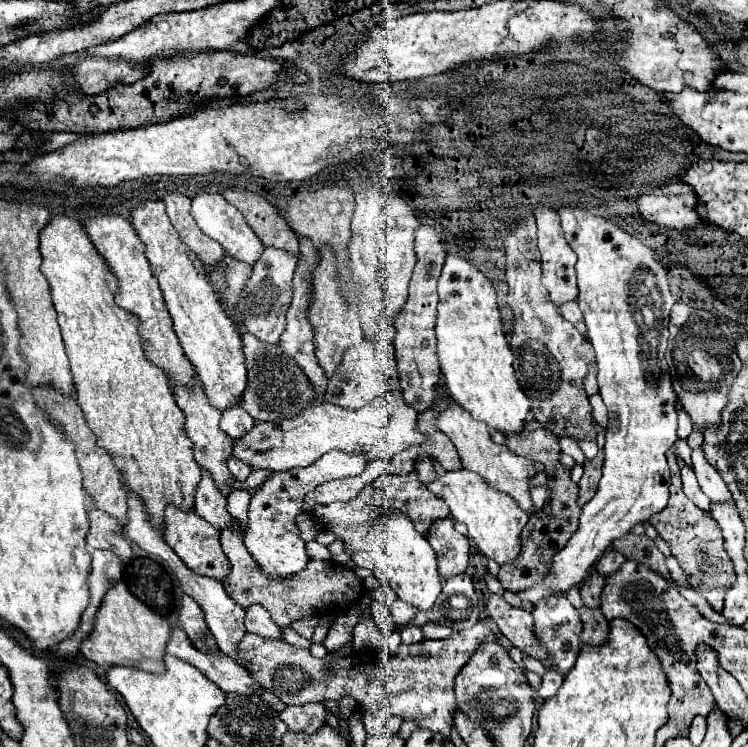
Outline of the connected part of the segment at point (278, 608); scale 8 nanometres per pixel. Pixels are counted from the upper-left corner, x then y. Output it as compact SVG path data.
M226 529L220 535L220 543L232 565L230 575L224 583L226 593L242 609L248 609L254 603L262 605L272 615L272 621L280 627L288 627L292 621L298 621L302 617L340 613L346 607L358 603L358 599L362 597L362 591L364 591L362 581L354 575L354 571L344 569L336 561L308 561L308 567L298 575L294 575L294 579L282 579L282 583L274 583L272 579L266 579L266 575L258 571L258 565L254 563L248 549L244 547L242 535Z

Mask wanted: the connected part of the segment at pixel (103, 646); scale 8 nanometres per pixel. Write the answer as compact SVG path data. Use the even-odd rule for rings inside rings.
M120 581L106 593L106 599L102 601L102 607L96 615L94 633L82 643L82 655L102 667L124 665L148 673L164 673L168 641L170 623L150 611L150 607L144 607Z

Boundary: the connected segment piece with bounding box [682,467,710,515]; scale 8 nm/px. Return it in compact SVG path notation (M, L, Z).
M688 467L682 469L682 483L684 483L684 493L686 493L704 513L710 515L710 499L706 499L706 495L702 493L702 489L700 489L700 485L698 485L692 469L688 469Z

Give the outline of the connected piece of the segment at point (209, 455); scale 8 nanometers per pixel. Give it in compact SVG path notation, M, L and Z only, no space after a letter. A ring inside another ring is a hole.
M198 383L198 395L182 395L182 391L178 391L176 397L176 403L178 407L182 409L182 413L186 415L186 433L190 437L190 441L194 443L192 451L194 451L194 459L196 463L206 469L210 475L212 475L212 481L216 485L216 489L228 497L230 491L234 489L232 483L234 483L234 475L230 473L228 469L228 457L230 457L230 451L232 451L232 439L222 433L218 429L218 421L220 421L220 411L214 411L214 407L210 407L210 403L206 403L206 395L202 395L202 383Z

